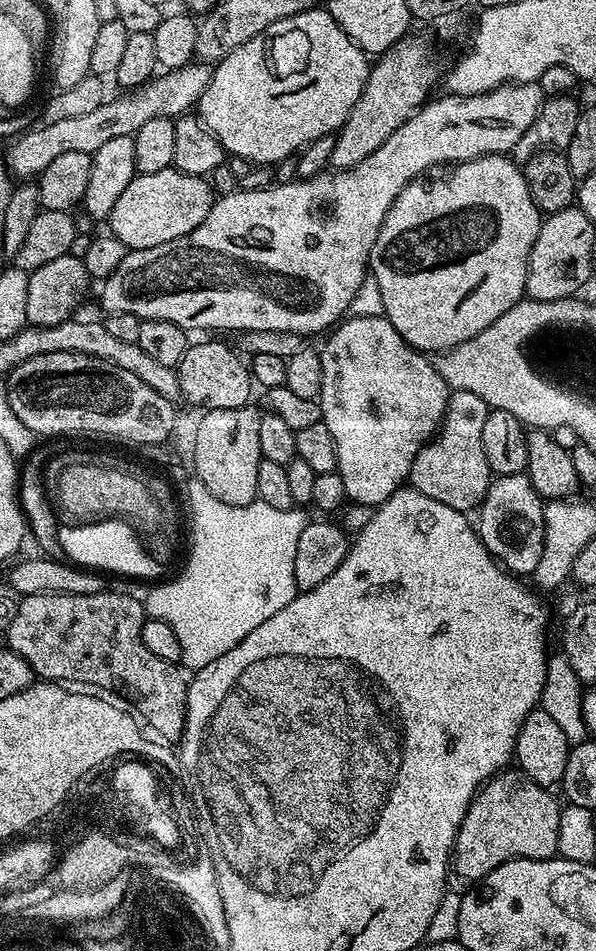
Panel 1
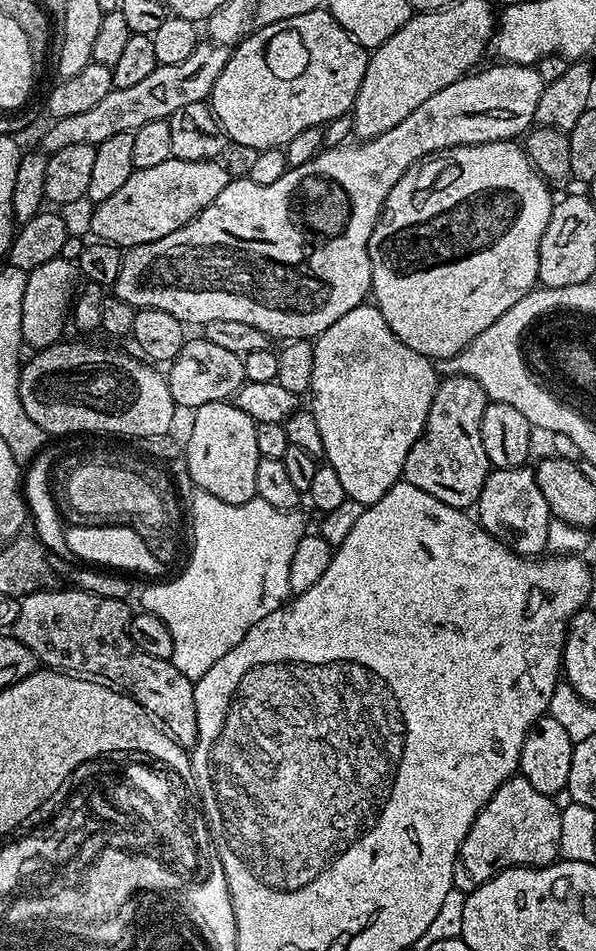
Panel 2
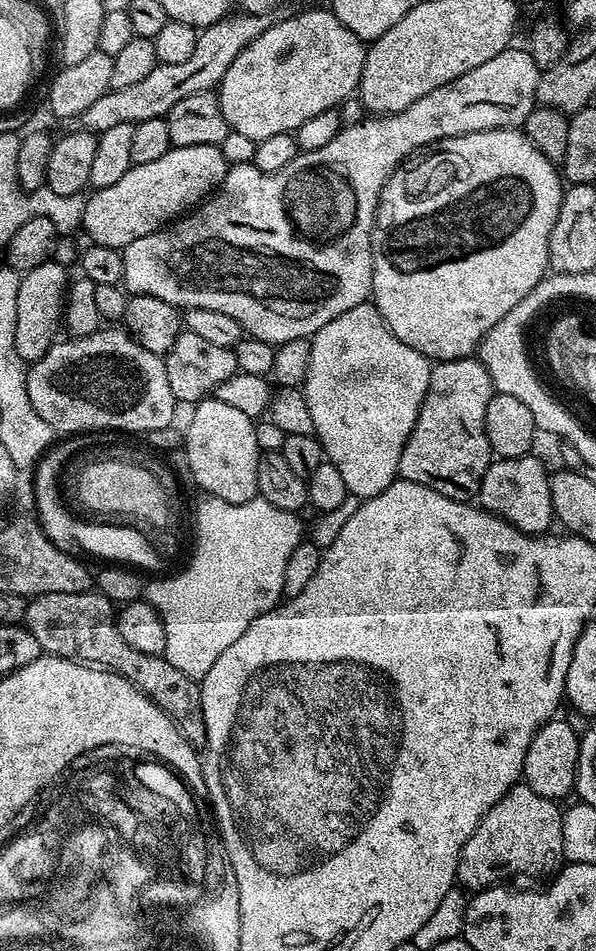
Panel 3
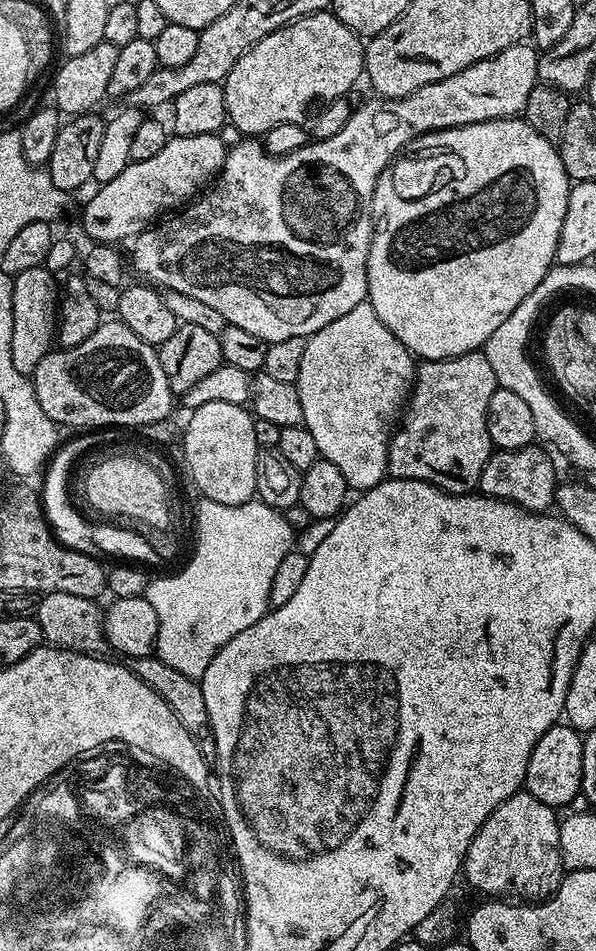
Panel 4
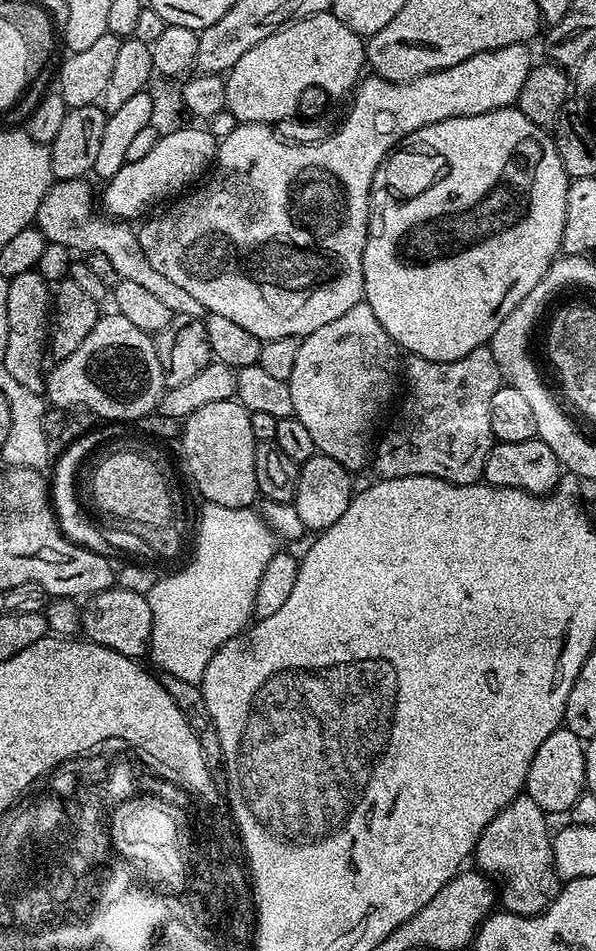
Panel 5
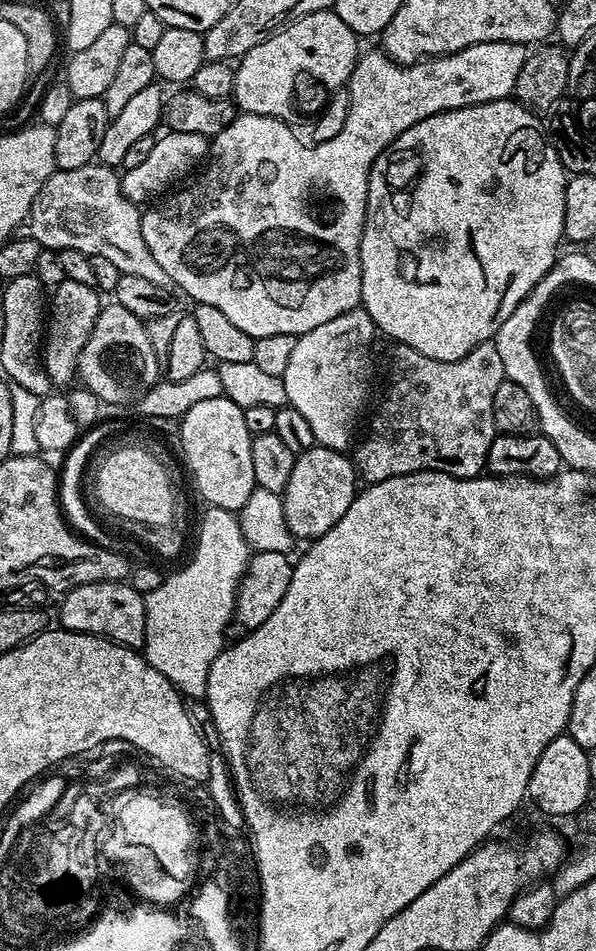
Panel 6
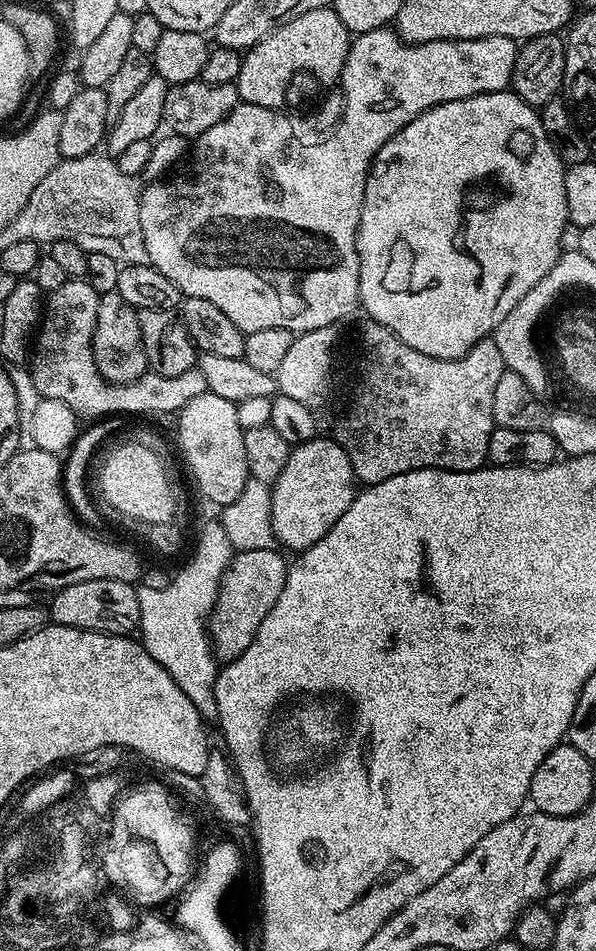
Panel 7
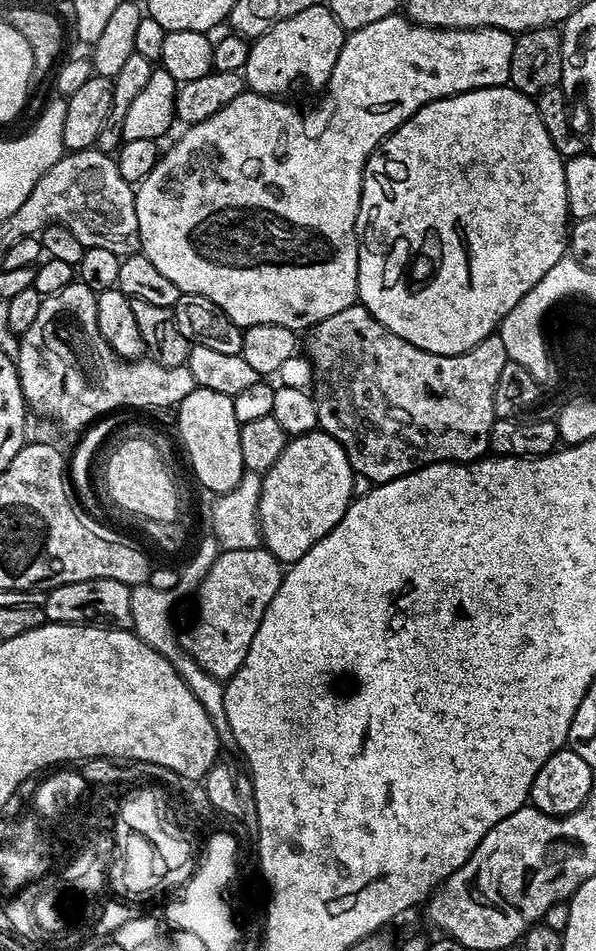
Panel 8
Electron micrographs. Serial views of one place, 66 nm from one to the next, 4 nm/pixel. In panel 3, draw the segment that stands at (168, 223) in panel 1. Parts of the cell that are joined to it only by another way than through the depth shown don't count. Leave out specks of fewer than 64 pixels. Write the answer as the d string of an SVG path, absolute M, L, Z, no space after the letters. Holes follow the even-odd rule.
M219 145L184 146L171 148L157 161L133 165L130 170L114 182L113 186L97 189L89 195L86 210L83 211L81 229L91 243L100 246L123 249L137 238L154 233L178 217L185 215L210 196L224 181L230 163Z

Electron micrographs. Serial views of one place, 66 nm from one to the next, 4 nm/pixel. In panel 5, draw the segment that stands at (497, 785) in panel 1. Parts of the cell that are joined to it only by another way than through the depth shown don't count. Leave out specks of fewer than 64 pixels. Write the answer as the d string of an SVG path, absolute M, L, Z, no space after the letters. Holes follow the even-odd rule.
M521 794L511 800L476 839L475 867L493 877L504 876L504 881L498 884L498 900L505 912L538 916L547 910L554 898L558 898L562 881L552 865L553 833L548 832L548 820L534 798Z

